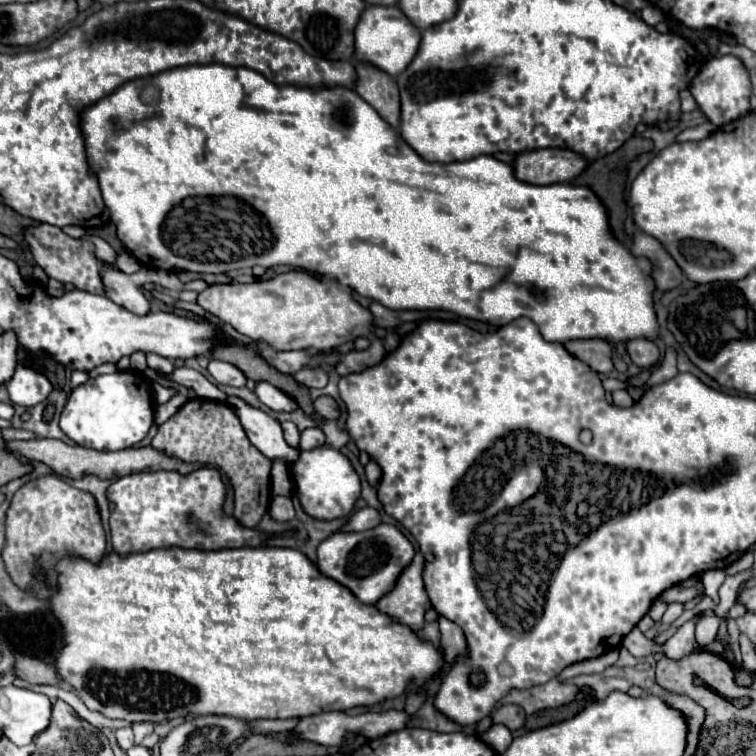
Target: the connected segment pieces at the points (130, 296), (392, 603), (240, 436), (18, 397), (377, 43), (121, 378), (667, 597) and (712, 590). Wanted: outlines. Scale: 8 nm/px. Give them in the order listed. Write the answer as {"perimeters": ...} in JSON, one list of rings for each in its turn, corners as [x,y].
{"perimeters":[[[[103,267],[101,279],[105,285],[105,295],[113,303],[123,305],[127,311],[131,311],[135,315],[151,313],[149,301],[139,291],[139,285],[143,285],[147,281],[162,281],[163,288],[177,291],[193,290],[200,293],[208,287],[208,284],[203,280],[195,280],[185,284],[181,282],[176,273],[161,269],[149,269],[149,267],[142,267],[133,275]]],[[[417,553],[411,565],[407,565],[397,577],[395,587],[375,603],[381,613],[397,619],[415,633],[425,627],[425,611],[429,607],[429,599],[421,579],[423,563],[425,555]]],[[[189,399],[179,411],[165,421],[157,435],[151,441],[151,447],[175,457],[183,463],[199,463],[219,469],[231,483],[235,493],[235,519],[243,527],[255,527],[259,519],[267,513],[267,501],[271,497],[269,477],[271,477],[271,461],[257,451],[255,445],[245,435],[245,429],[231,405],[225,401],[209,401],[209,399]]],[[[17,365],[15,375],[11,377],[11,381],[7,385],[7,391],[9,391],[11,401],[15,405],[35,407],[35,405],[47,401],[53,387],[51,387],[51,383],[49,383],[49,379],[45,375],[35,373],[29,367]]],[[[369,5],[363,9],[355,27],[355,61],[371,61],[371,65],[375,65],[377,69],[383,69],[385,73],[397,77],[415,57],[419,39],[419,31],[409,23],[399,7]]],[[[117,371],[111,375],[99,375],[95,379],[89,379],[87,383],[75,387],[69,395],[67,405],[63,407],[61,413],[61,421],[59,427],[61,431],[73,439],[77,445],[87,447],[87,449],[95,449],[95,451],[121,451],[127,447],[133,447],[135,443],[139,443],[149,427],[153,425],[153,397],[151,397],[151,381],[143,375],[137,377],[133,371]]],[[[675,585],[675,587],[667,589],[667,591],[661,595],[661,601],[667,603],[667,605],[671,605],[671,603],[687,603],[687,601],[691,601],[693,597],[697,597],[699,593],[703,593],[703,587],[701,587],[701,585],[699,585],[699,587],[693,587],[693,589],[681,589],[679,585]]],[[[719,569],[706,571],[701,576],[701,580],[705,588],[704,593],[711,597],[715,603],[719,603],[718,590],[726,576],[725,571]]]]}

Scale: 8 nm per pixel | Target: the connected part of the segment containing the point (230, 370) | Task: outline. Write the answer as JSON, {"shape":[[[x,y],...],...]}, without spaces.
{"shape":[[[211,359],[207,371],[213,375],[213,379],[219,385],[231,385],[231,387],[245,387],[245,375],[231,363]]]}

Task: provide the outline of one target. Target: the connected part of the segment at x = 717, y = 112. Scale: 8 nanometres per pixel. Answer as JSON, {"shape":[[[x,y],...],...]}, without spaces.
{"shape":[[[725,55],[725,57],[713,57],[711,61],[707,61],[703,65],[703,69],[695,75],[695,79],[691,81],[689,91],[693,93],[697,107],[701,109],[701,113],[715,125],[721,127],[729,121],[739,119],[741,115],[745,115],[749,111],[749,95],[751,95],[751,81],[747,75],[747,69],[741,65],[741,61],[733,55]]]}

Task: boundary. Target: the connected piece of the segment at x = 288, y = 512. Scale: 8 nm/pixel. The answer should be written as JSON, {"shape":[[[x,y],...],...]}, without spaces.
{"shape":[[[273,497],[271,499],[271,505],[269,505],[269,515],[271,519],[275,521],[291,521],[295,517],[295,509],[293,509],[293,503],[289,497]]]}

